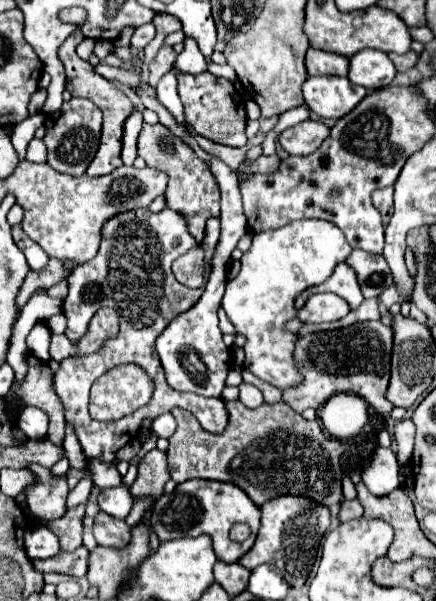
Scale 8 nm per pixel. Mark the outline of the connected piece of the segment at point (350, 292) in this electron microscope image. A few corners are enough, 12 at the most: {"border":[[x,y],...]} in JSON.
{"border":[[345,262],[329,280],[301,292],[297,308],[317,292],[333,292],[355,310],[363,302],[357,276]]}

